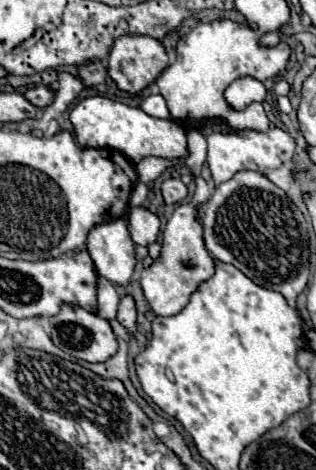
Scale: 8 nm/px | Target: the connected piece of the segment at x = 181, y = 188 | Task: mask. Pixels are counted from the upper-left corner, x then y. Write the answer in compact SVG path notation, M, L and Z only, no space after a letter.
M168 178L162 184L162 196L164 196L166 204L176 204L176 202L184 200L186 194L188 194L188 190L180 178Z

